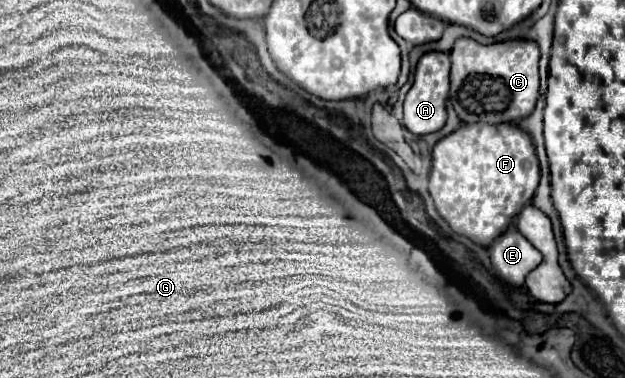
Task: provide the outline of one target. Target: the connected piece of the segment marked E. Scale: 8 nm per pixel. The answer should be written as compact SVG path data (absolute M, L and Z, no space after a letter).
M514 225L508 227L508 231L500 235L488 251L498 277L516 287L524 285L526 275L542 261L540 251Z

